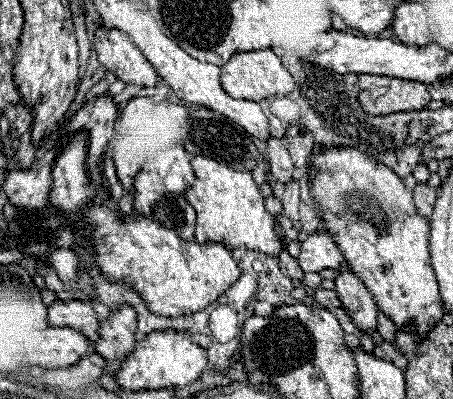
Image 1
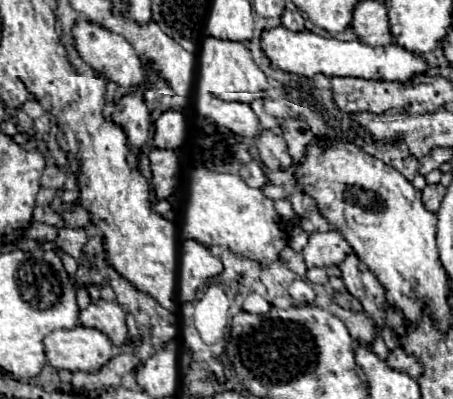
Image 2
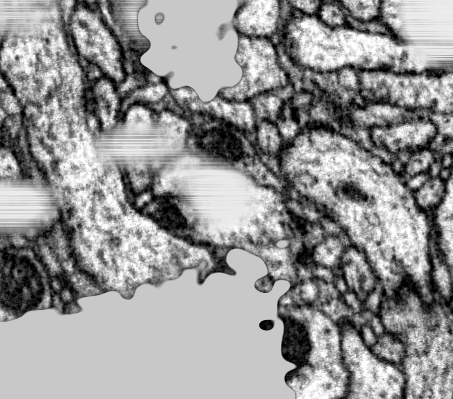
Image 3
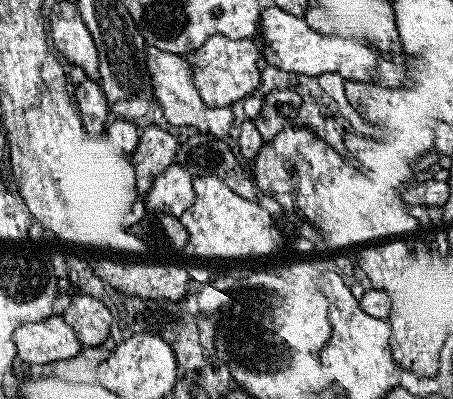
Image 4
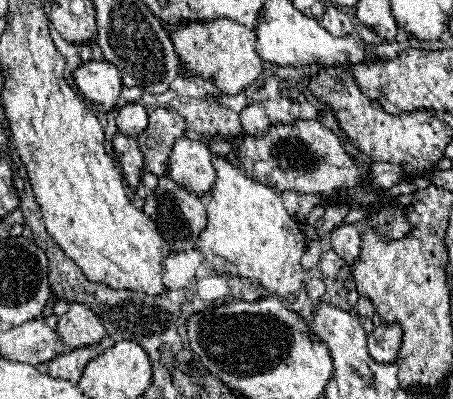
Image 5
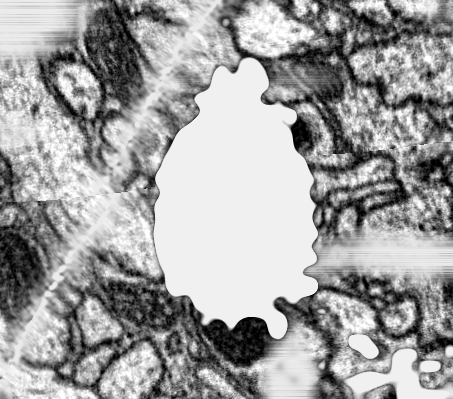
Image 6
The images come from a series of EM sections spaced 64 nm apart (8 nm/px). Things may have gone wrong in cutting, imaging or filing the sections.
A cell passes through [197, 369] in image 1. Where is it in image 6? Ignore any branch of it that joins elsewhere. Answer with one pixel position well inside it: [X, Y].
[129, 380]

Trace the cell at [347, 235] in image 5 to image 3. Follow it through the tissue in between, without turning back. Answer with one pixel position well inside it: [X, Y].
[359, 276]

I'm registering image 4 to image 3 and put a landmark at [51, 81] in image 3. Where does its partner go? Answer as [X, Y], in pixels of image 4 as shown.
[36, 90]

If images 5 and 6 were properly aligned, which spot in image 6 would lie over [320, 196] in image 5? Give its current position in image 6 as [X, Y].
[334, 179]

